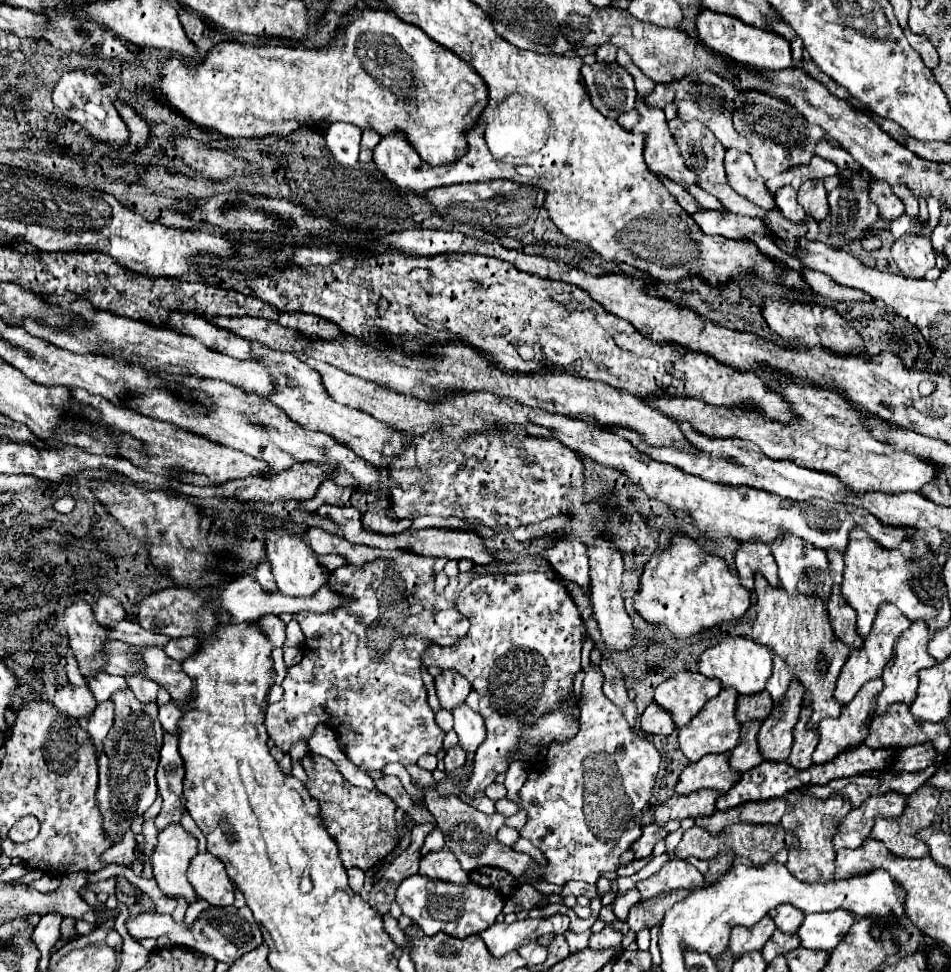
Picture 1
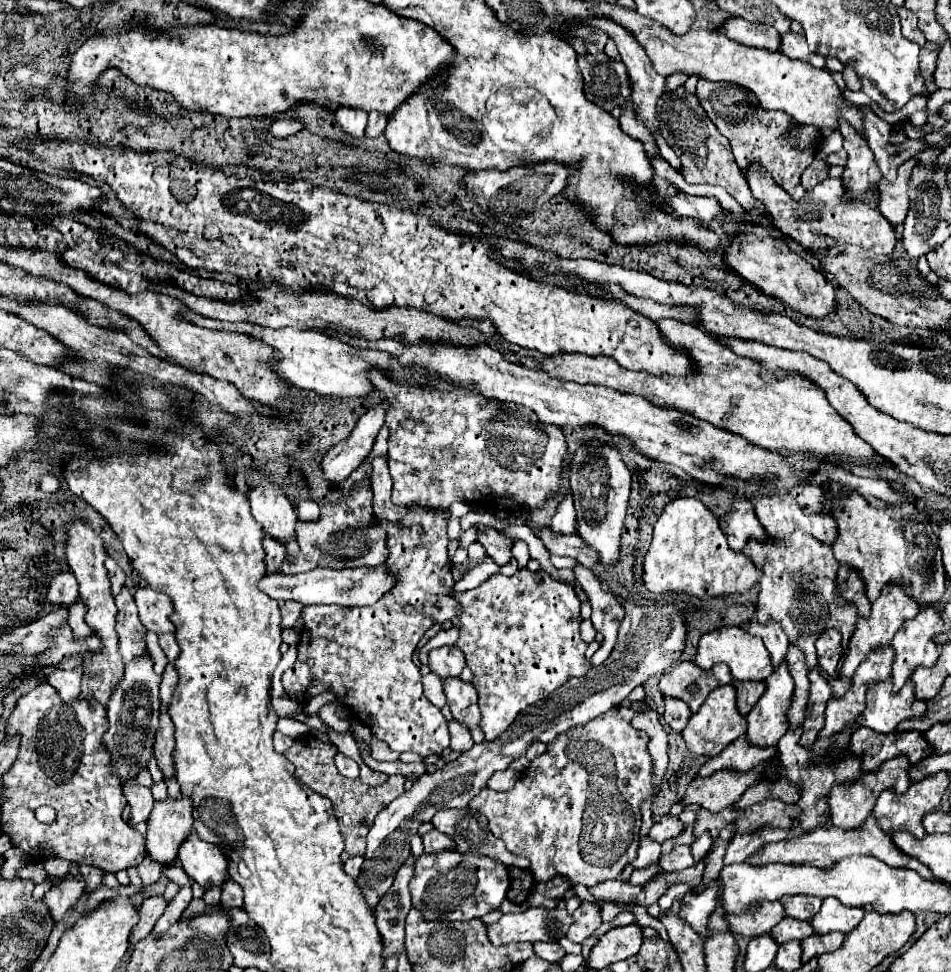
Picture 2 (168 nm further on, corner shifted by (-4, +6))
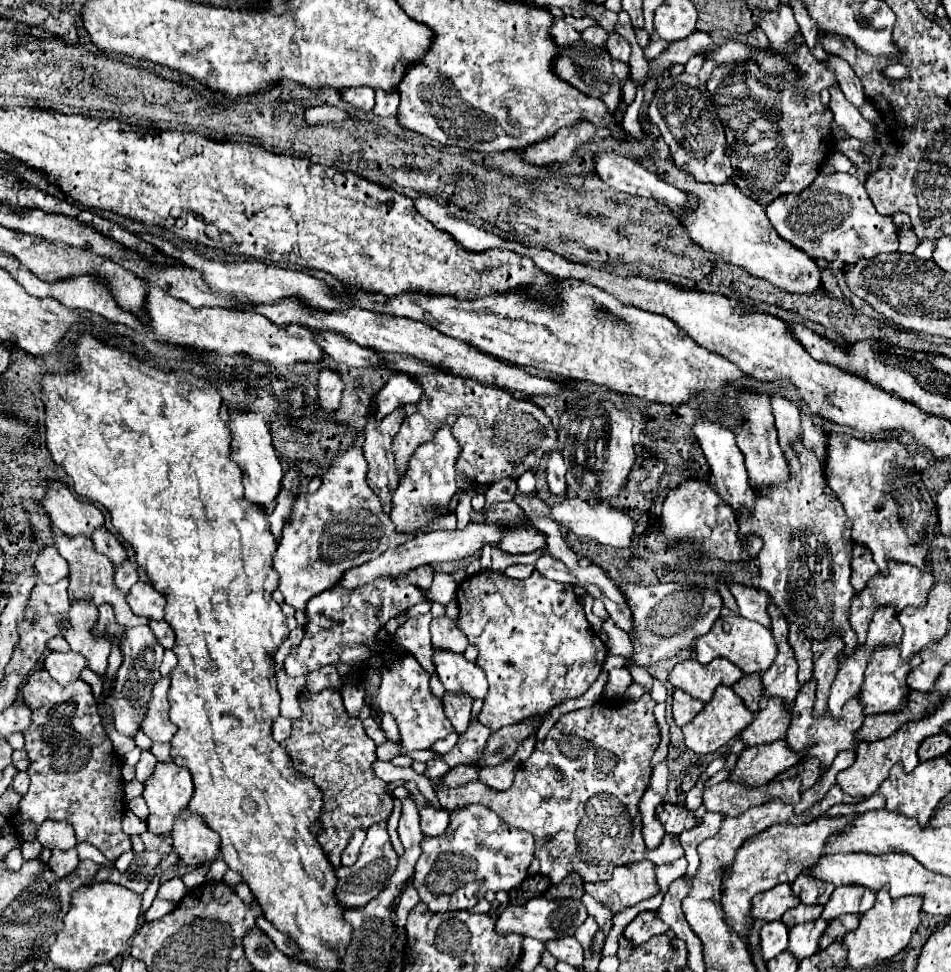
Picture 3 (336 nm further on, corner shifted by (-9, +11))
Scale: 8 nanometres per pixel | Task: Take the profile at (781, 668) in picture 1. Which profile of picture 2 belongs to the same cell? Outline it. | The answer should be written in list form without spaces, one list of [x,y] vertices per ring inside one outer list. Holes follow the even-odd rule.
[[[752,621],[748,625],[748,631],[754,633],[754,635],[760,635],[766,649],[770,651],[770,657],[772,657],[772,665],[774,667],[780,667],[784,663],[784,657],[788,653],[788,637],[782,633],[780,625],[776,623],[770,623],[770,625],[760,625],[758,621]]]

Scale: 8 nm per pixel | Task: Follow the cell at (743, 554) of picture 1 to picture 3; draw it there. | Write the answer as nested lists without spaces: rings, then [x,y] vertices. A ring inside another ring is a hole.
[[[697,418],[697,422],[693,424],[693,434],[707,458],[707,464],[709,464],[709,476],[711,476],[711,482],[715,484],[717,492],[721,494],[721,498],[733,506],[735,510],[745,504],[747,508],[751,508],[755,502],[755,496],[753,496],[753,490],[749,486],[749,480],[747,480],[747,470],[745,470],[745,464],[743,464],[743,454],[741,450],[737,448],[735,444],[735,434],[731,428],[725,428],[723,424],[719,422],[711,422],[707,418]]]

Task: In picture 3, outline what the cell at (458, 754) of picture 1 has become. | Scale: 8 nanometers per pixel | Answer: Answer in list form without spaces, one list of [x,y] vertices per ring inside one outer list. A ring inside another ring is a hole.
[[[445,692],[443,698],[443,710],[445,710],[445,716],[451,720],[453,728],[457,734],[463,734],[469,726],[469,720],[471,720],[471,704],[473,704],[473,698],[471,696],[465,696],[463,692],[461,694],[455,694],[455,692]]]

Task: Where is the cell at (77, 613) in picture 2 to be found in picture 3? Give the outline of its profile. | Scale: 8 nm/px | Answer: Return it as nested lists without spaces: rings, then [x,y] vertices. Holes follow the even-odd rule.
[[[51,528],[51,538],[55,542],[55,546],[59,548],[59,554],[69,562],[69,598],[91,598],[97,606],[101,604],[111,604],[115,614],[117,614],[117,622],[123,624],[123,626],[139,626],[139,624],[149,624],[147,618],[141,618],[141,616],[135,616],[127,602],[125,602],[125,596],[121,596],[121,592],[117,592],[117,586],[115,586],[115,580],[113,580],[113,564],[109,562],[107,556],[99,554],[95,548],[93,548],[93,542],[91,538],[87,536],[67,536],[63,534],[61,530],[57,528]]]

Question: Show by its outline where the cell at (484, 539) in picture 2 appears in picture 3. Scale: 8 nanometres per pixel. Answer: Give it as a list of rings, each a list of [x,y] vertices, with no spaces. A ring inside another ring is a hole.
[[[537,528],[511,530],[503,536],[503,540],[499,542],[499,548],[507,554],[527,554],[527,552],[547,548],[547,542],[545,542],[545,534],[539,532]]]

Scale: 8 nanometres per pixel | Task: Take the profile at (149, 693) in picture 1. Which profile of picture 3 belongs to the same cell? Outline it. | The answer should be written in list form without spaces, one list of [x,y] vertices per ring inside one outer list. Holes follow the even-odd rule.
[[[125,560],[121,566],[115,566],[115,584],[117,588],[127,594],[129,588],[139,580],[139,572],[137,572],[137,564],[131,560]]]

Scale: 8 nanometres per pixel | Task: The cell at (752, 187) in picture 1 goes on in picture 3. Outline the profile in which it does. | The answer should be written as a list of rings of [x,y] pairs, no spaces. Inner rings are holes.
[[[819,174],[817,180],[813,180],[813,184],[807,188],[807,200],[799,200],[795,194],[785,194],[779,196],[777,200],[773,200],[771,204],[767,204],[767,216],[773,224],[773,228],[785,238],[789,240],[793,246],[801,248],[803,252],[807,252],[813,260],[827,260],[827,262],[835,262],[841,260],[845,264],[855,264],[861,258],[873,258],[879,256],[883,252],[897,252],[897,228],[893,224],[891,216],[881,216],[873,202],[867,196],[865,186],[851,174]]]

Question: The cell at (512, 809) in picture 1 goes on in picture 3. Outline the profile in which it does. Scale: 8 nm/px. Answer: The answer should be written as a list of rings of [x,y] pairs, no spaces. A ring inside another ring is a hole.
[[[645,692],[635,702],[609,702],[609,698],[605,698],[597,700],[591,708],[581,708],[561,716],[545,740],[535,742],[533,754],[519,766],[509,790],[491,790],[479,780],[459,788],[447,788],[443,786],[443,778],[431,780],[433,790],[439,798],[439,804],[447,810],[467,804],[481,804],[493,810],[507,826],[531,832],[535,836],[535,858],[541,864],[539,872],[545,874],[553,884],[561,882],[571,872],[577,872],[585,882],[605,882],[609,880],[613,868],[641,860],[651,860],[653,864],[671,864],[683,856],[679,838],[667,834],[657,850],[649,850],[645,848],[641,834],[639,800],[649,784],[651,756],[659,746],[659,730],[653,718],[655,704],[657,702]]]

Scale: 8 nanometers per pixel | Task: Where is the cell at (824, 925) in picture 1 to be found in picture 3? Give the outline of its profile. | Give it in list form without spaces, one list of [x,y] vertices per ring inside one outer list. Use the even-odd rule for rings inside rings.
[[[857,886],[835,888],[821,916],[829,922],[843,914],[863,914],[873,906],[873,902],[875,902],[875,892],[869,892],[867,888],[857,888]]]

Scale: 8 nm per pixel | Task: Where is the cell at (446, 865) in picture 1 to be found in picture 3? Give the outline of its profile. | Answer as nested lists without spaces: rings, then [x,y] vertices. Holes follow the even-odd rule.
[[[419,808],[419,822],[421,822],[421,830],[425,836],[439,836],[445,832],[447,824],[449,824],[449,812],[445,808]]]

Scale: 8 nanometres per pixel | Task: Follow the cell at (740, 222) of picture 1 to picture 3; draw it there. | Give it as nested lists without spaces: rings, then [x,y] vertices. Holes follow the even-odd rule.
[[[597,152],[593,160],[595,174],[615,190],[659,200],[675,212],[677,208],[689,208],[685,192],[663,182],[659,176],[653,176],[635,160],[619,156],[615,152]]]

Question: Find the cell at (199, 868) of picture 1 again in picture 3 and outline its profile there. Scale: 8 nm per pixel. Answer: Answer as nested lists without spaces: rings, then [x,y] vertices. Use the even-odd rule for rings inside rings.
[[[181,810],[171,830],[173,848],[187,866],[209,864],[219,856],[217,832],[207,828],[201,816]]]

